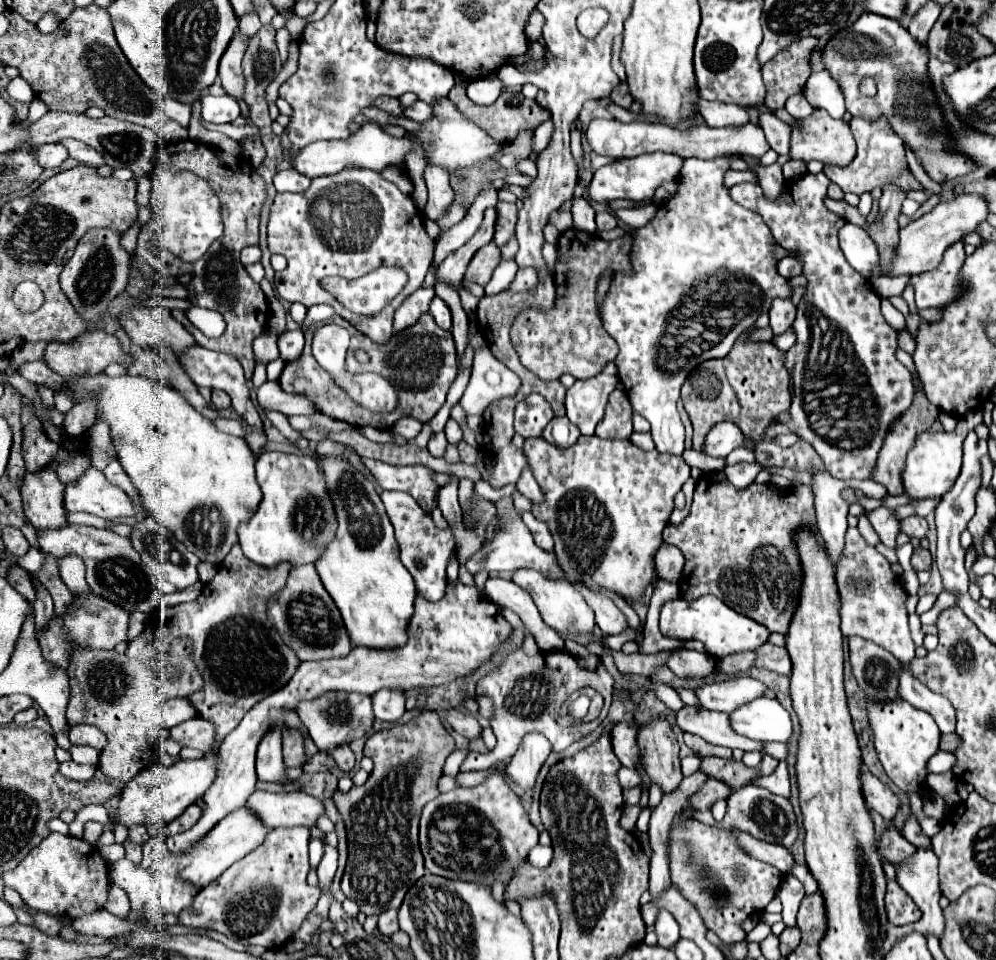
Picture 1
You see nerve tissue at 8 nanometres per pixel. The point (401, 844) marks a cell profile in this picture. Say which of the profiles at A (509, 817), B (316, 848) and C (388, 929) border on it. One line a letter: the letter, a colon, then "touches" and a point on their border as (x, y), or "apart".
A: touches (417, 833)
B: apart
C: touches (388, 909)

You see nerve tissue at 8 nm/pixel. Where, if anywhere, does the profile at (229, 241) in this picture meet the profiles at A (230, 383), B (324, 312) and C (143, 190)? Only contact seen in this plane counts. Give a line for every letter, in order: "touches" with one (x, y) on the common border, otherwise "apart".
A: touches (227, 354)
B: apart
C: touches (150, 190)

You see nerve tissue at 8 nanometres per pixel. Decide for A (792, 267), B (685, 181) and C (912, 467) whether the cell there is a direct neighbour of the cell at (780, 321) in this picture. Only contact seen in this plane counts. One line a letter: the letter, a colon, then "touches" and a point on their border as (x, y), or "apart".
A: apart
B: touches (777, 297)
C: apart

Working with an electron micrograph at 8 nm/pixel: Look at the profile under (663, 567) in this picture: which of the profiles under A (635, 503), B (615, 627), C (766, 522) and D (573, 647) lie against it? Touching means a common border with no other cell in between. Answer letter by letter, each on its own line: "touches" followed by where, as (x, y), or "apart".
A: touches (654, 559)
B: apart
C: touches (682, 555)
D: apart

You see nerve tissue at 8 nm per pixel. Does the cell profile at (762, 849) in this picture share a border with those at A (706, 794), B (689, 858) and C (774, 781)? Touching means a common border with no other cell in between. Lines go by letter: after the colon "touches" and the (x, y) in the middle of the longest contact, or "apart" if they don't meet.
A: apart
B: touches (755, 857)
C: apart

